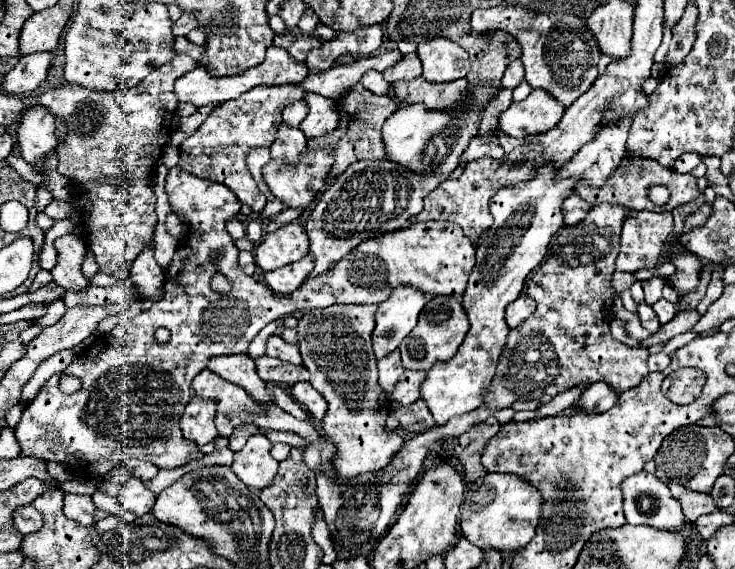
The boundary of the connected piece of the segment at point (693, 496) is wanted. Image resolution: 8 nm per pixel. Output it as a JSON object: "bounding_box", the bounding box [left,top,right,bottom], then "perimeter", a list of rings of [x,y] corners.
{"bounding_box":[680,490,718,522],"perimeter":[[[684,490],[684,494],[680,496],[680,504],[682,504],[682,512],[684,516],[694,522],[698,516],[702,514],[710,514],[716,512],[718,508],[712,504],[712,496],[704,496],[700,492],[692,492],[692,490]]]}

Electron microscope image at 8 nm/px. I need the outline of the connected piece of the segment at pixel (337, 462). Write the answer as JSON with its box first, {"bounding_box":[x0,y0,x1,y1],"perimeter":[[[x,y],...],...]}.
{"bounding_box":[298,304,404,480],"perimeter":[[[336,304],[336,306],[328,306],[328,308],[310,310],[308,314],[304,314],[300,318],[300,324],[298,324],[298,338],[300,338],[298,346],[302,352],[304,366],[310,372],[310,384],[328,402],[328,412],[322,420],[322,428],[324,428],[324,434],[330,438],[330,442],[338,450],[336,458],[334,458],[334,468],[336,468],[338,476],[346,478],[346,480],[356,478],[364,472],[376,472],[376,470],[388,466],[388,462],[396,454],[396,448],[400,448],[400,444],[404,442],[402,436],[386,430],[386,426],[384,426],[388,406],[386,406],[386,394],[378,386],[376,356],[372,352],[372,342],[370,342],[370,334],[374,328],[374,312],[376,312],[376,306],[372,306],[372,304],[366,304],[366,306]]]}

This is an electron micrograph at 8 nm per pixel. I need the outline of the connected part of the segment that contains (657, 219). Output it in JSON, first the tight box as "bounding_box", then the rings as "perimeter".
{"bounding_box":[616,212,670,272],"perimeter":[[[638,212],[626,220],[622,228],[622,244],[616,260],[616,270],[636,272],[640,268],[654,268],[670,232],[670,212]]]}

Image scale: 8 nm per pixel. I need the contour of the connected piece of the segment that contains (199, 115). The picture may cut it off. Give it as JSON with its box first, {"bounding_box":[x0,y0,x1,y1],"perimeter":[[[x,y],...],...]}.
{"bounding_box":[180,104,214,136],"perimeter":[[[210,104],[210,106],[204,106],[204,108],[198,108],[192,116],[188,116],[188,118],[180,118],[180,132],[184,134],[184,136],[192,136],[198,128],[200,128],[200,124],[208,118],[208,114],[214,110],[214,104]]]}

